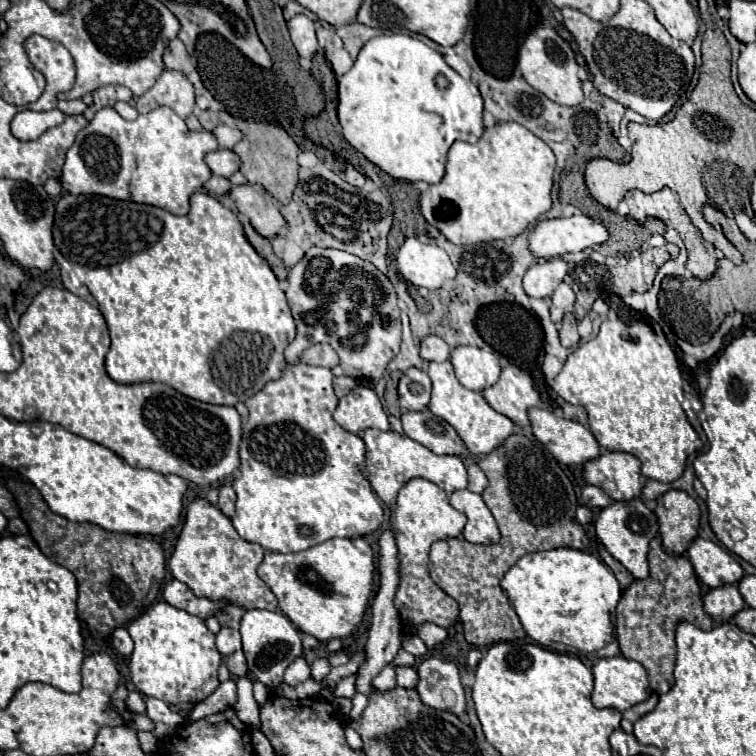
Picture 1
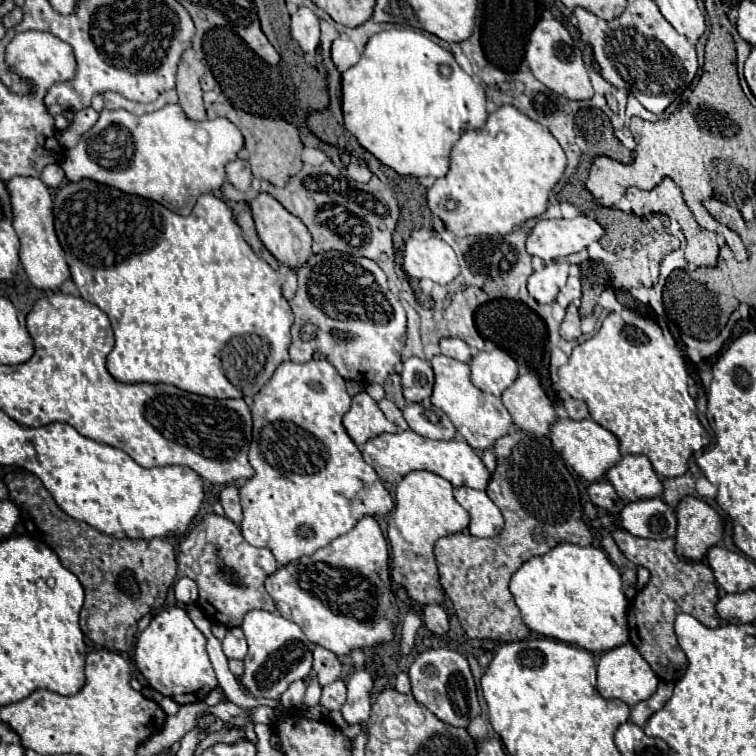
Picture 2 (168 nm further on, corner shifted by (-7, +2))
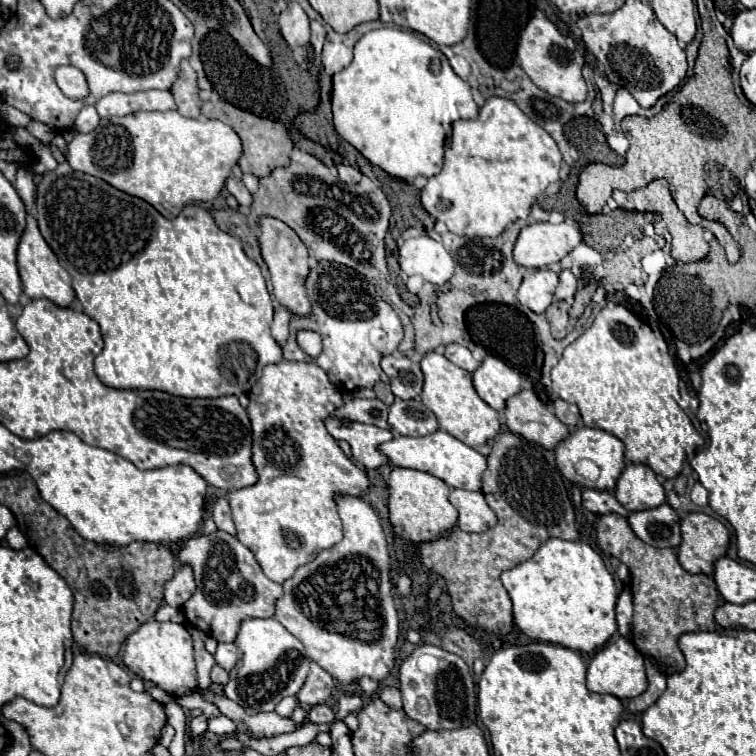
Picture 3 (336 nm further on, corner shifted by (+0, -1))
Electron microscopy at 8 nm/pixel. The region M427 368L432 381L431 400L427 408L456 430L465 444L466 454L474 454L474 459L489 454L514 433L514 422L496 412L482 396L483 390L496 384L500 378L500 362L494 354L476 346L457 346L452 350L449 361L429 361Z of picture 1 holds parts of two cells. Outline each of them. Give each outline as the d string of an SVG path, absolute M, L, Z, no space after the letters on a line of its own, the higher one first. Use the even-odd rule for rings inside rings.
M457 346L452 350L449 361L460 384L467 390L482 393L484 389L496 384L500 378L498 358L490 352L484 352L482 348Z
M450 361L427 363L428 376L432 381L432 394L429 403L430 412L438 418L443 418L456 430L465 444L466 454L474 454L474 459L497 449L504 440L514 433L514 422L504 414L496 412L480 392L473 392L464 388L455 375L454 367Z

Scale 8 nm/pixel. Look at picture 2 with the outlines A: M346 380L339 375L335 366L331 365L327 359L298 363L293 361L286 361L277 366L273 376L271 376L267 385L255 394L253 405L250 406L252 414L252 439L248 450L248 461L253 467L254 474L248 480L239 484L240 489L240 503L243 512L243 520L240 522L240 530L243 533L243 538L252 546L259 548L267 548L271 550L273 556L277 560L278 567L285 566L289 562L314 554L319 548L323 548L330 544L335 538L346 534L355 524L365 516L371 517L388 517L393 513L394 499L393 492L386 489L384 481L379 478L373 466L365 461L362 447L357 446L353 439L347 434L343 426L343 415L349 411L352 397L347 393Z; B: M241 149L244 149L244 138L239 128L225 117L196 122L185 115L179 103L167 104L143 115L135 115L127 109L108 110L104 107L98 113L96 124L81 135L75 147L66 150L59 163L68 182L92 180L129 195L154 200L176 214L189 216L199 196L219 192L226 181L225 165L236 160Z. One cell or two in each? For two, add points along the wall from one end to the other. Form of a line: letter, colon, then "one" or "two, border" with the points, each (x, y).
A: one
B: one

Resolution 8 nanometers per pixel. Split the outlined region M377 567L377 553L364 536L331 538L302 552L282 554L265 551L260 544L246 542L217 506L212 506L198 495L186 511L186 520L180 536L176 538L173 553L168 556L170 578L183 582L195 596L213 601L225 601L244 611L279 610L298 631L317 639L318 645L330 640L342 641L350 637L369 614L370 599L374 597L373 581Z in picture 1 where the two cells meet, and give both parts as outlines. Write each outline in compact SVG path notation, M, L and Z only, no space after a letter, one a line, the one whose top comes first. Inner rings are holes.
M198 495L186 511L186 520L176 538L173 553L168 556L170 578L183 582L195 596L213 601L225 601L244 611L278 610L272 590L258 577L257 569L264 560L265 550L260 544L246 542L217 506Z
M364 536L354 538L331 538L302 552L282 554L265 551L264 560L257 569L258 577L272 590L278 610L284 614L298 631L317 639L318 645L330 640L342 641L350 637L369 614L370 599L374 597L373 581L377 567L377 553Z

